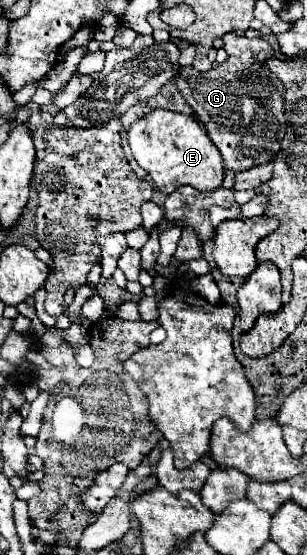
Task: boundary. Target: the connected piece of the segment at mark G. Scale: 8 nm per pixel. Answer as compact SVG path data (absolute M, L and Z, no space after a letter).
M225 34L223 42L229 54L227 62L217 64L217 68L209 72L181 68L177 86L219 148L225 168L241 172L271 160L279 152L279 144L285 136L285 86L263 66L263 62L273 56L265 40Z

